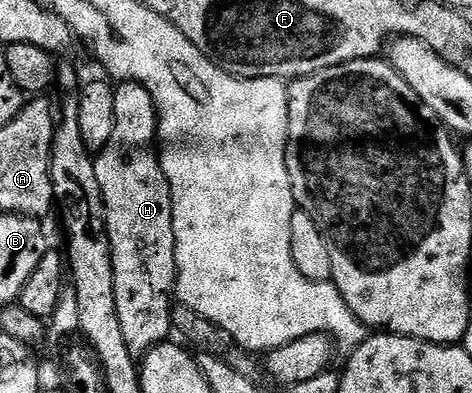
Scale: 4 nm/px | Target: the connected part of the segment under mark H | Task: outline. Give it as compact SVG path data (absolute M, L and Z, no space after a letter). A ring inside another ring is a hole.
M120 81L115 88L114 133L110 133L110 141L106 141L104 148L95 156L96 172L110 237L118 321L130 353L140 361L150 348L169 342L174 331L176 242L172 194L160 164L160 118L154 97L150 97L150 93L137 83Z

